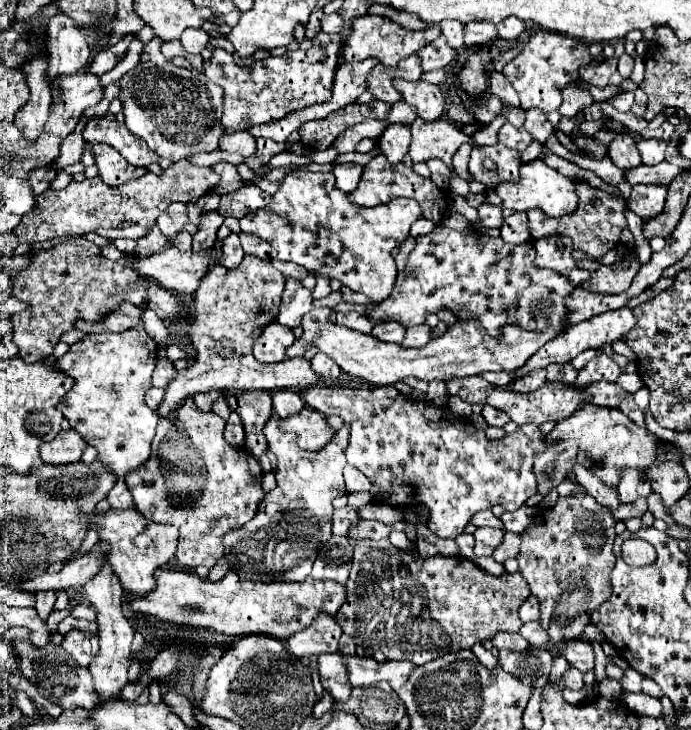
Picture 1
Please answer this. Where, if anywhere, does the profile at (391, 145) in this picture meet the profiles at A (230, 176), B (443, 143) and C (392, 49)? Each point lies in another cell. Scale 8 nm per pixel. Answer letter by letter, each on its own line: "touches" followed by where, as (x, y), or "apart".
A: apart
B: touches (410, 140)
C: apart

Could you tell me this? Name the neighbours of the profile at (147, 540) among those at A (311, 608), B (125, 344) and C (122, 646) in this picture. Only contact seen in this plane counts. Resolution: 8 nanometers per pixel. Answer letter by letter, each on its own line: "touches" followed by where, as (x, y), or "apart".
A: touches (155, 585)
B: touches (122, 508)
C: touches (115, 575)

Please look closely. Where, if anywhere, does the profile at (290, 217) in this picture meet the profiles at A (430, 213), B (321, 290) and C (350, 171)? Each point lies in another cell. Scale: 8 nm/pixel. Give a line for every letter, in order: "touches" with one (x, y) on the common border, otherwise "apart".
A: touches (386, 202)
B: touches (324, 275)
C: touches (335, 185)

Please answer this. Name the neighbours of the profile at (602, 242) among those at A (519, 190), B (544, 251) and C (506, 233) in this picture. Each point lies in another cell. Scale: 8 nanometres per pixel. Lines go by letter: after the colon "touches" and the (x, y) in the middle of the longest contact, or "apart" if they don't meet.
A: touches (565, 215)
B: touches (548, 235)
C: touches (528, 225)

